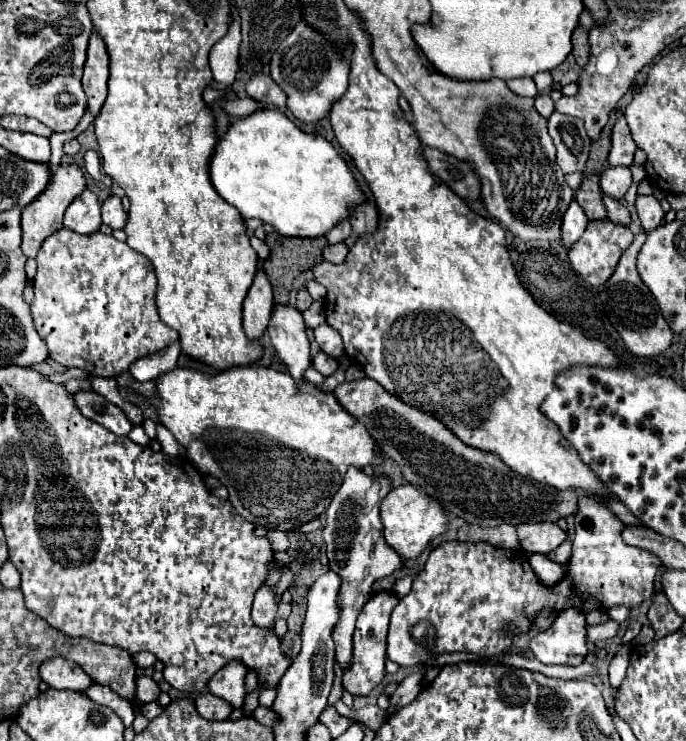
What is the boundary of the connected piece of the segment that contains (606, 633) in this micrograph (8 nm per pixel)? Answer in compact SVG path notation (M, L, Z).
M606 621L602 625L588 625L588 641L590 643L598 643L604 639L610 639L618 633L620 625L616 621Z

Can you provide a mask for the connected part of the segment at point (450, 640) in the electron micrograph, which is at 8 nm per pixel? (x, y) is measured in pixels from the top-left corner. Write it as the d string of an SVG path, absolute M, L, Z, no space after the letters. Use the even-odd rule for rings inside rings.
M580 497L576 513L576 535L572 543L572 557L568 561L568 571L560 583L554 587L546 587L534 575L528 555L524 551L508 551L494 549L488 543L462 543L462 541L446 541L438 545L424 569L412 583L412 591L400 599L396 609L392 611L390 629L388 629L388 647L386 657L400 667L414 667L428 659L434 659L440 653L454 651L472 651L480 657L500 657L512 645L512 639L530 629L534 617L542 609L564 611L568 607L580 611L594 609L610 609L614 605L636 607L644 599L654 595L654 577L660 567L660 559L648 551L640 551L638 547L630 547L622 541L620 531L624 523L602 503L590 497Z

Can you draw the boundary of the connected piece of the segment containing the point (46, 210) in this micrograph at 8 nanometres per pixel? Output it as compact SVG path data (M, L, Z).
M60 165L54 171L52 187L48 187L48 191L44 191L44 195L40 195L40 199L36 199L32 207L26 207L22 211L22 251L26 257L36 257L44 239L62 229L64 211L68 209L72 199L76 199L84 189L86 189L86 181L78 165L66 165L66 167Z

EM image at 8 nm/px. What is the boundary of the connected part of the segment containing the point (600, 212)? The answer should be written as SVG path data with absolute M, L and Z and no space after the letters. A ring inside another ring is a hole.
M592 175L590 179L584 181L584 185L580 187L576 201L580 203L580 207L584 209L588 219L606 219L606 211L602 205L602 191L598 185L598 175Z

